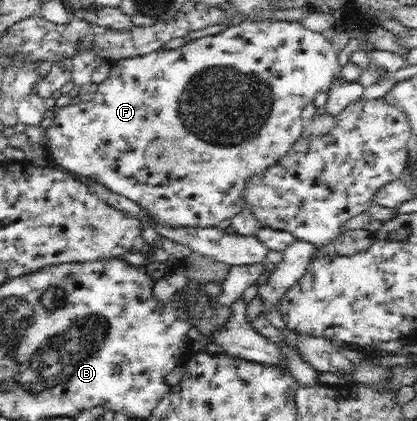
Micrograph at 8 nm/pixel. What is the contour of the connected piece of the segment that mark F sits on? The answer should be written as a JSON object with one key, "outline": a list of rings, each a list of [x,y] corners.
{"outline":[[[266,20],[261,23],[246,21],[237,26],[231,26],[218,35],[193,40],[179,49],[161,48],[145,55],[121,59],[111,67],[109,77],[98,85],[98,90],[91,101],[83,102],[81,105],[63,106],[51,118],[49,127],[44,129],[44,146],[50,156],[65,171],[105,182],[110,191],[123,194],[133,201],[143,204],[143,207],[147,208],[151,214],[169,225],[216,227],[221,221],[233,219],[243,211],[242,187],[246,177],[253,172],[264,170],[269,164],[276,162],[299,139],[304,130],[303,107],[314,99],[318,91],[327,91],[331,87],[332,81],[341,76],[337,55],[338,53],[329,43],[328,35],[305,30],[296,22]]]}

